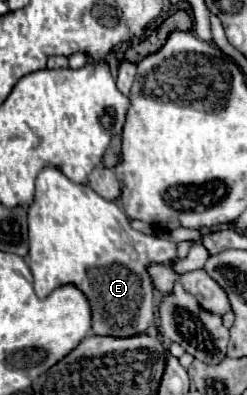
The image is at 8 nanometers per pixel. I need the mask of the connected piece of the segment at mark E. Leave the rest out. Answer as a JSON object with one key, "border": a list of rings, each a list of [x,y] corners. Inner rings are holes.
{"border":[[[45,167],[35,179],[35,197],[29,205],[29,253],[25,257],[33,277],[35,277],[35,293],[39,297],[47,297],[55,287],[73,283],[77,285],[93,309],[93,333],[97,335],[135,335],[147,333],[153,323],[153,285],[147,275],[149,263],[167,263],[177,257],[177,243],[153,235],[145,235],[135,231],[129,225],[129,217],[115,201],[107,201],[97,195],[89,185],[73,183],[59,169]]]}

